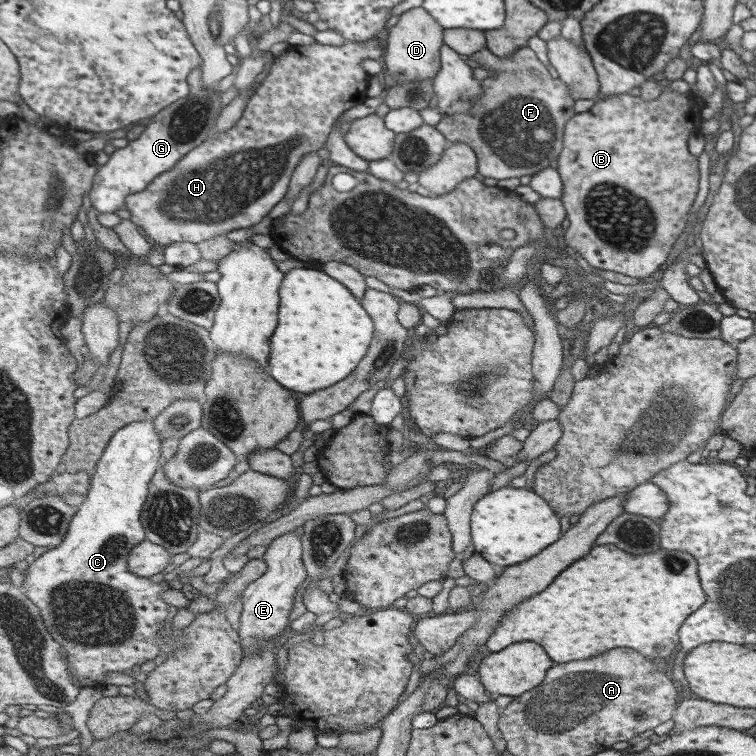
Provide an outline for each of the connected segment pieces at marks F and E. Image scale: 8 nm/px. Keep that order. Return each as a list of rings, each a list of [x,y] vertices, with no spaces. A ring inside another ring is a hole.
[[[525,45],[515,49],[510,55],[499,58],[485,48],[470,54],[469,60],[477,62],[479,68],[492,70],[495,76],[481,81],[481,94],[472,102],[472,108],[464,113],[444,115],[434,126],[449,143],[464,142],[476,153],[476,166],[484,178],[505,180],[521,176],[531,177],[538,170],[553,166],[563,148],[563,130],[566,122],[577,114],[577,99],[573,97],[566,84],[552,74],[539,62],[535,53]]]
[[[293,531],[276,536],[268,544],[267,553],[263,556],[266,567],[264,575],[249,585],[241,600],[243,611],[239,618],[238,632],[242,638],[245,656],[255,656],[255,654],[269,651],[273,636],[281,633],[285,628],[295,588],[298,588],[299,582],[305,578],[305,572],[301,566],[302,558],[303,546],[299,544],[299,538]],[[263,644],[269,645],[265,649]]]

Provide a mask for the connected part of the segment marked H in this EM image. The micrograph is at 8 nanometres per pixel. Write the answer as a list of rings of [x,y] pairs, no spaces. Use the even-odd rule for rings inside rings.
[[[376,36],[357,43],[344,41],[343,45],[339,45],[339,47],[321,45],[319,43],[305,46],[289,44],[289,48],[283,55],[274,57],[269,74],[264,78],[265,82],[255,89],[255,93],[250,97],[241,118],[233,127],[224,133],[220,133],[221,136],[213,136],[210,141],[197,146],[196,149],[186,154],[177,165],[154,180],[153,184],[150,185],[146,191],[133,194],[127,198],[126,208],[130,211],[132,216],[131,221],[137,227],[141,227],[141,229],[156,242],[159,248],[171,245],[175,242],[193,242],[199,244],[205,240],[229,234],[229,232],[233,232],[233,230],[250,228],[255,224],[259,224],[263,218],[267,217],[273,207],[285,197],[287,187],[289,187],[289,182],[291,182],[291,174],[293,174],[293,169],[298,163],[298,160],[305,153],[321,150],[324,146],[324,142],[328,141],[328,136],[331,134],[333,127],[338,126],[338,122],[341,122],[341,114],[345,114],[345,110],[353,110],[353,106],[361,106],[361,103],[365,102],[366,98],[369,98],[368,88],[369,81],[372,80],[372,77],[369,75],[369,70],[365,70],[365,58],[380,61],[382,55],[383,49]]]

